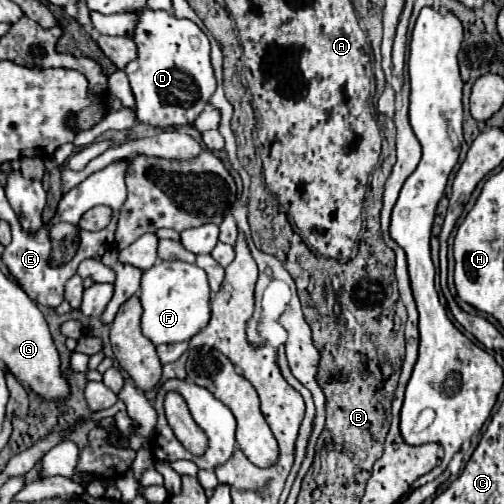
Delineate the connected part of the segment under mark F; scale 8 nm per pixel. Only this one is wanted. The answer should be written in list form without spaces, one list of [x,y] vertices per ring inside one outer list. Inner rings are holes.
[[[158,261],[154,267],[144,271],[144,275],[142,275],[142,289],[140,289],[140,301],[142,301],[142,307],[144,307],[144,313],[142,313],[142,333],[154,345],[188,341],[210,319],[210,287],[208,287],[208,279],[206,279],[206,273],[198,265],[192,265],[192,263]]]

